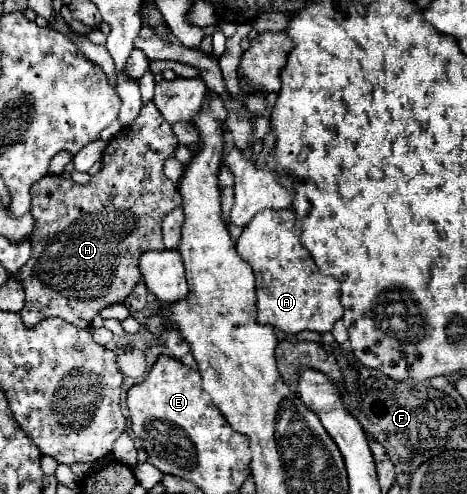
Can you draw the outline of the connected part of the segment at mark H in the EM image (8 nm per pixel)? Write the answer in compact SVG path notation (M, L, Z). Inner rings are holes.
M146 102L138 114L138 118L126 126L116 138L112 138L104 150L104 156L102 156L102 170L90 178L88 184L80 186L76 184L74 180L66 180L62 176L44 176L42 180L38 180L34 186L32 186L32 208L30 212L34 214L34 220L36 220L36 232L32 232L32 256L30 260L26 262L24 266L24 278L22 278L22 284L24 284L24 290L26 290L26 306L22 308L22 322L28 326L28 328L34 328L40 320L44 318L50 318L50 316L58 316L70 324L74 324L76 328L88 328L92 324L92 318L106 306L110 304L116 304L116 302L124 302L124 298L132 292L132 288L142 280L140 272L138 272L138 258L142 252L146 250L164 250L164 244L162 244L162 236L160 236L160 220L164 214L170 212L170 208L178 208L182 204L182 196L178 194L176 186L172 184L172 180L168 180L162 172L162 164L172 158L172 152L176 148L178 140L170 128L170 124L160 116L158 108L152 104L152 102Z

